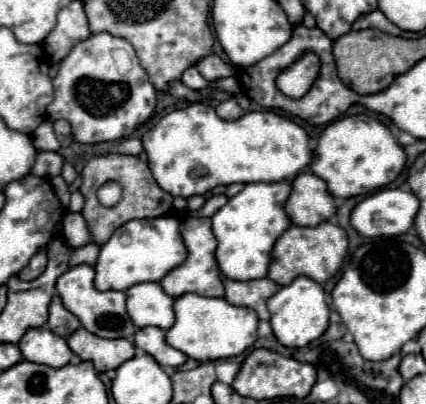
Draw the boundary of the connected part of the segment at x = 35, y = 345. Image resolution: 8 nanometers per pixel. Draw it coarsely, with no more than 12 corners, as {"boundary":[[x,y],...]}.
{"boundary":[[32,328],[18,342],[24,360],[66,366],[72,350],[48,328]]}

